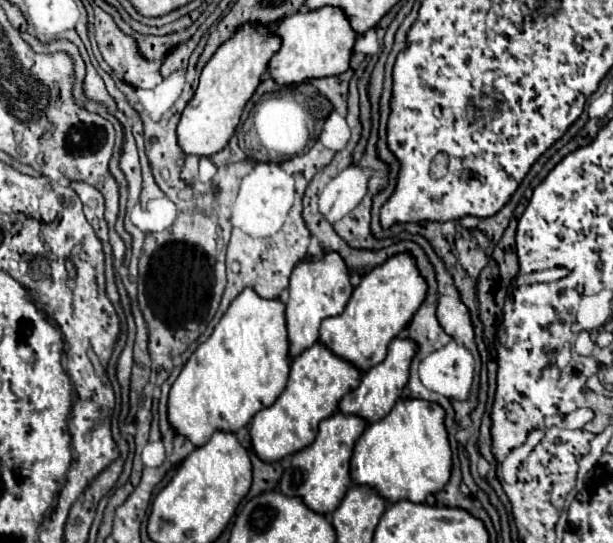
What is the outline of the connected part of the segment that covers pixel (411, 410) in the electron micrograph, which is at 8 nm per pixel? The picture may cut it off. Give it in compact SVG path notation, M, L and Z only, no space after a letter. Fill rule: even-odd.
M399 399L391 413L387 413L383 419L369 423L365 427L365 433L357 439L355 451L353 451L353 483L357 485L373 485L381 497L387 501L413 501L413 503L423 503L429 493L437 493L445 487L451 475L451 447L447 439L447 429L445 429L445 409L439 403L433 401L421 401L421 399Z

